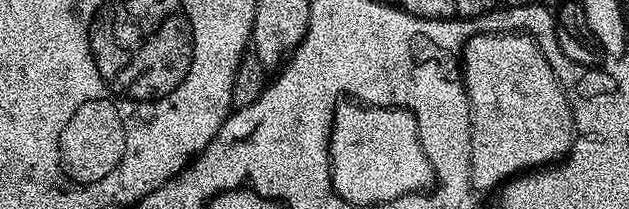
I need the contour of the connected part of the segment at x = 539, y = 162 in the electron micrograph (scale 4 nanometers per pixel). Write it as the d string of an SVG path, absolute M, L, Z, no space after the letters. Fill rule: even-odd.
M502 31L498 35L476 35L464 46L462 52L462 78L464 89L468 92L468 119L472 132L472 152L470 153L470 165L472 166L472 186L477 192L485 193L493 187L499 188L505 181L521 174L531 172L533 169L543 168L545 165L555 164L563 160L572 150L574 138L574 124L572 121L572 105L568 101L567 94L560 86L560 80L556 78L550 61L542 53L542 49L536 40L530 36L515 31Z

